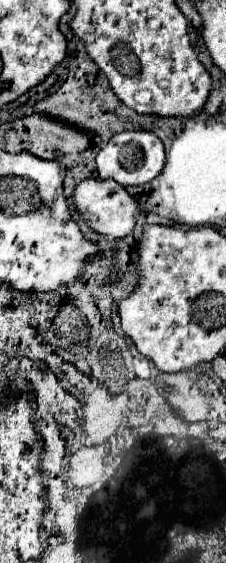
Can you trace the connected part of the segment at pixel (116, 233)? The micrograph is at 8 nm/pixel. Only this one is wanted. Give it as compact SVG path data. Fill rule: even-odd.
M86 179L86 183L76 185L76 199L78 207L82 209L82 217L96 233L108 235L110 239L126 239L132 235L136 217L140 213L140 199L130 195L124 185L116 183L114 179Z

